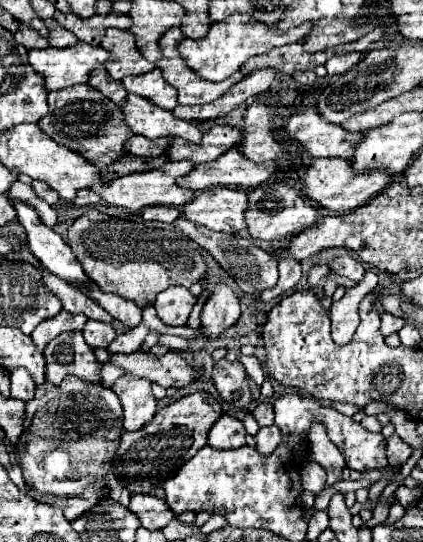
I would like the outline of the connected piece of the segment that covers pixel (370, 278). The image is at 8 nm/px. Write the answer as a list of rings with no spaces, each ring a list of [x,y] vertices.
[[[366,271],[364,279],[352,287],[346,289],[346,295],[332,303],[330,313],[332,313],[332,339],[336,345],[346,345],[350,343],[352,335],[356,333],[358,327],[358,303],[362,301],[362,297],[372,291],[378,283],[378,275],[374,271]]]

